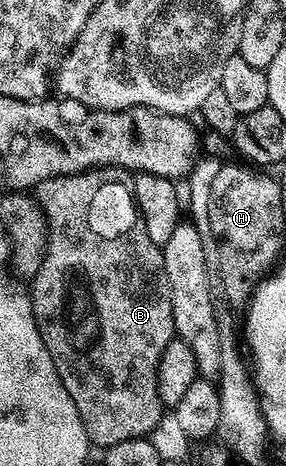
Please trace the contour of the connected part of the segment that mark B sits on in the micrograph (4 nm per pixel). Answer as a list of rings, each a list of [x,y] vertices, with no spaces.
[[[94,170],[83,171],[79,175],[53,177],[39,184],[37,198],[46,213],[49,230],[47,252],[29,283],[33,313],[39,320],[39,332],[45,341],[45,349],[49,349],[49,355],[53,357],[53,365],[61,377],[61,385],[65,385],[65,393],[73,397],[73,405],[77,405],[77,413],[81,413],[81,425],[85,425],[85,433],[90,437],[92,444],[101,449],[108,449],[130,439],[150,436],[150,431],[162,421],[165,408],[157,389],[157,373],[161,355],[165,353],[165,345],[169,345],[169,341],[176,338],[173,302],[170,301],[169,281],[166,280],[163,264],[163,248],[149,241],[147,231],[131,231],[131,223],[140,219],[139,208],[135,203],[119,203],[119,199],[115,199],[115,191],[119,191],[119,187],[111,187],[111,183],[115,183],[115,175],[103,175],[103,179],[99,179],[99,174]]]

